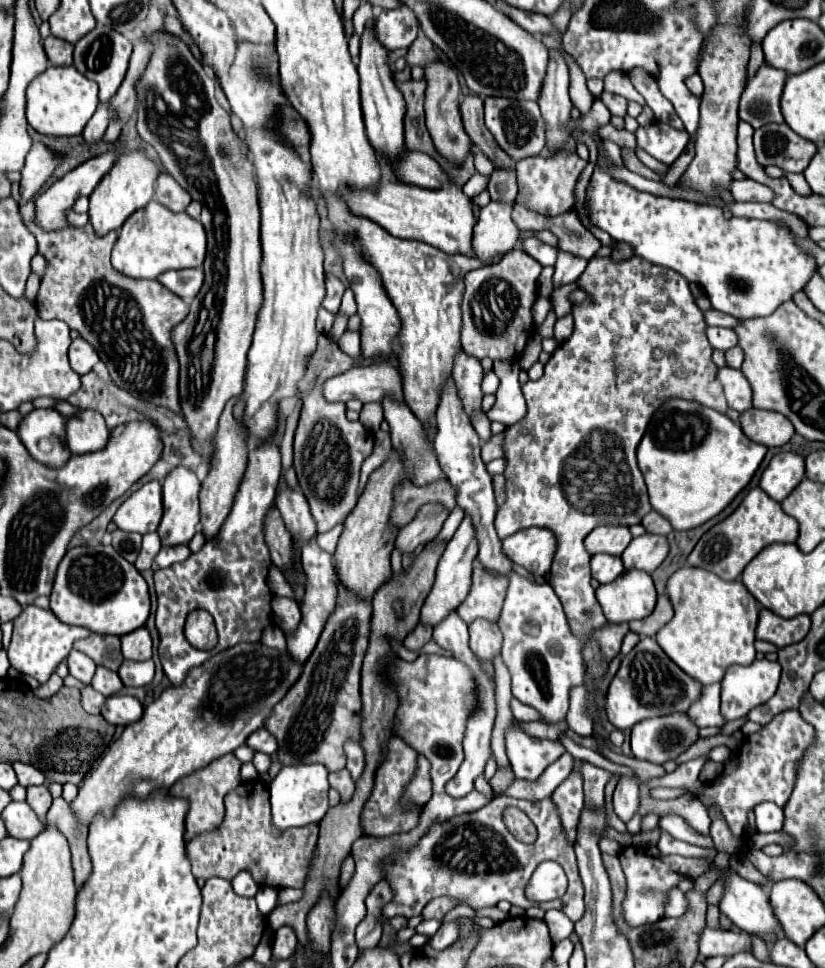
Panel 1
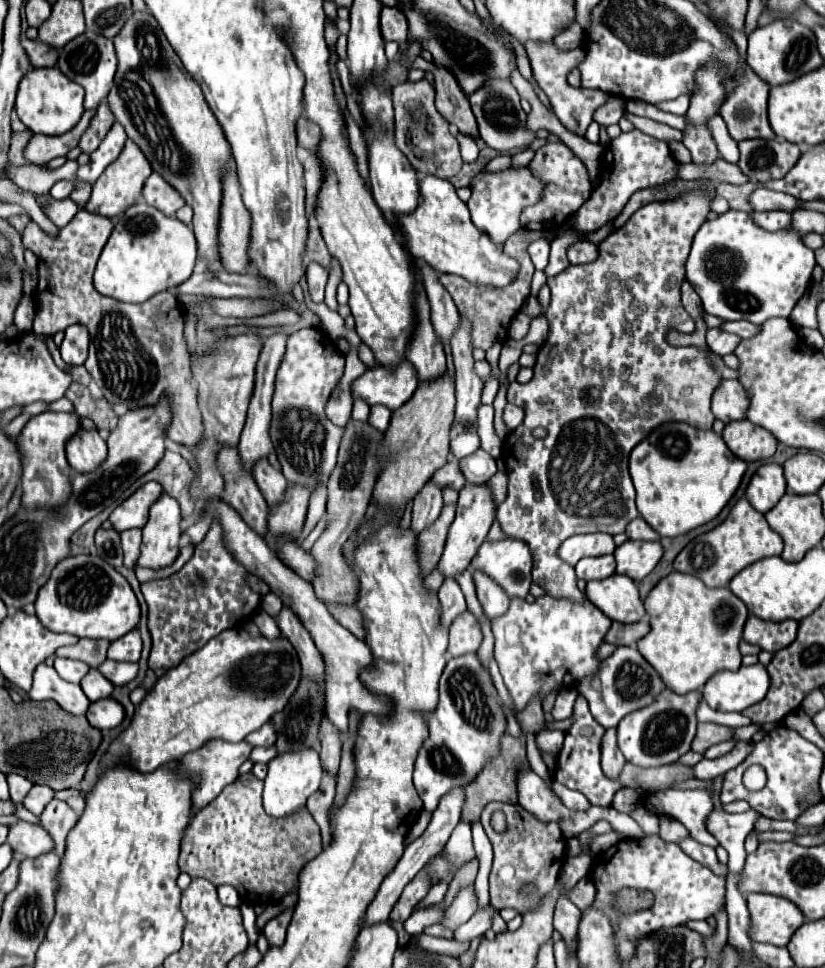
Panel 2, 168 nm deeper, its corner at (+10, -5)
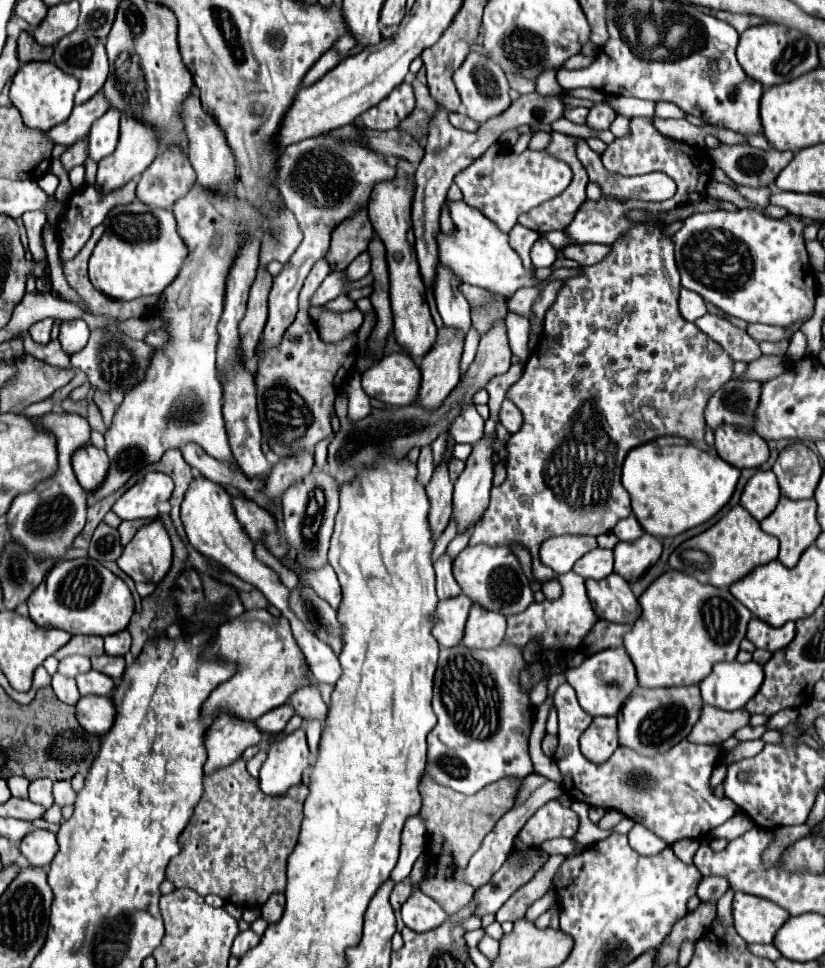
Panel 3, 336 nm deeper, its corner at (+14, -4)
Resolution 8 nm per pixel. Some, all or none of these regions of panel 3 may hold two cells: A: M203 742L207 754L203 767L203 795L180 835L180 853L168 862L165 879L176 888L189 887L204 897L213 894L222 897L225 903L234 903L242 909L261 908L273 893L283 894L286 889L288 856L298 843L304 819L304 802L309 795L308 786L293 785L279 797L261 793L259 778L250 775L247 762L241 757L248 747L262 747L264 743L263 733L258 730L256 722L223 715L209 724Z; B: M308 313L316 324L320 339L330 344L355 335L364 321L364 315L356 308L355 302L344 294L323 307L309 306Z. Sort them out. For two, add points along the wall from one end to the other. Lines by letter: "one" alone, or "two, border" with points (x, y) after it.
A: two, border (240, 757), (232, 764), (218, 768), (205, 776)
B: two, border (355, 308), (340, 312), (322, 309)

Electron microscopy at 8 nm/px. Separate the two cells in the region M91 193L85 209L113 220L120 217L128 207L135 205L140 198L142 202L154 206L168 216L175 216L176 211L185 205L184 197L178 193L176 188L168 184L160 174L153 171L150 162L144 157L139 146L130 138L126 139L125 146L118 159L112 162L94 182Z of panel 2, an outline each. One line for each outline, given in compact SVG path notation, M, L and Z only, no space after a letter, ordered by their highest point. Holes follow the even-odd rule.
M130 138L126 139L125 146L118 159L112 162L92 185L92 194L86 203L85 209L94 214L101 214L106 218L117 219L128 207L135 205L140 200L144 182L146 182L152 172L153 169L150 162L144 157L139 146Z
M154 171L144 182L141 200L168 216L175 216L176 211L185 205L184 197L178 193L176 188L173 188L160 174Z

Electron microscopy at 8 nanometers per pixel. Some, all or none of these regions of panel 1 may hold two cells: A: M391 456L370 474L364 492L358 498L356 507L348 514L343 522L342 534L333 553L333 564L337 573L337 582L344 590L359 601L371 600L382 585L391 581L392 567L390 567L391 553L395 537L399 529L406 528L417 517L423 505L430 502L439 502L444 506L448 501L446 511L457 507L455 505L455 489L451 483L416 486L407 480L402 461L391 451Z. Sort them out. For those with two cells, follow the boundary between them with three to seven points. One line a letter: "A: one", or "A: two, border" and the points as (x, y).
A: two, border (406, 480), (402, 479), (392, 489), (391, 494), (392, 505), (388, 520), (398, 530)

